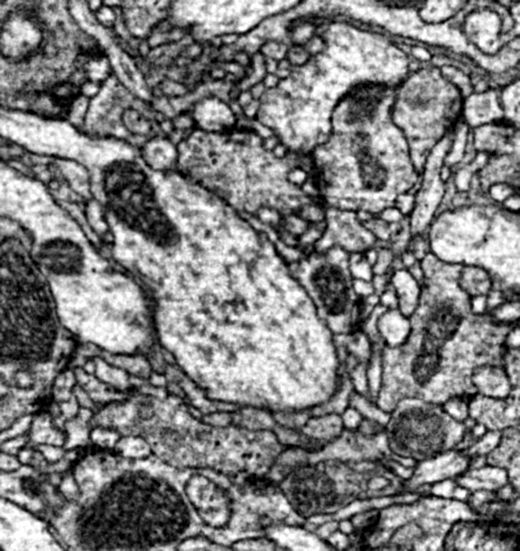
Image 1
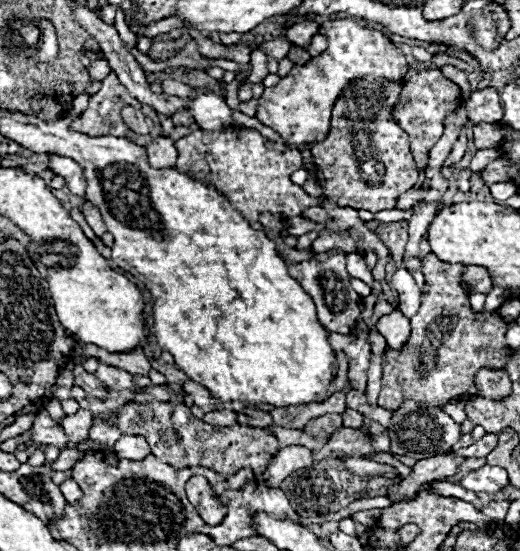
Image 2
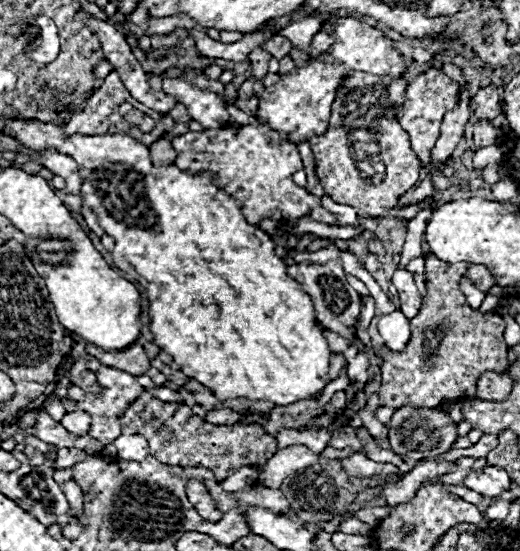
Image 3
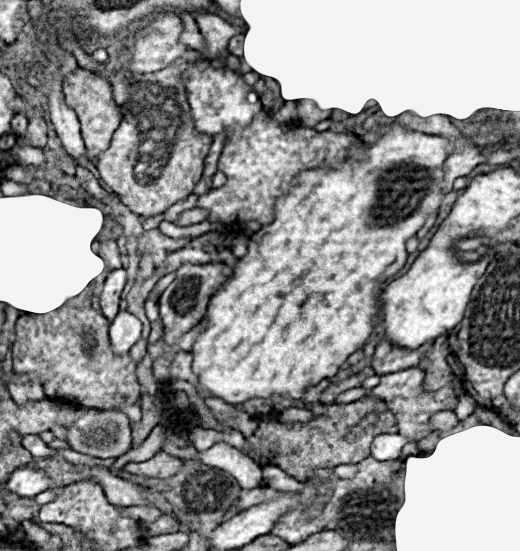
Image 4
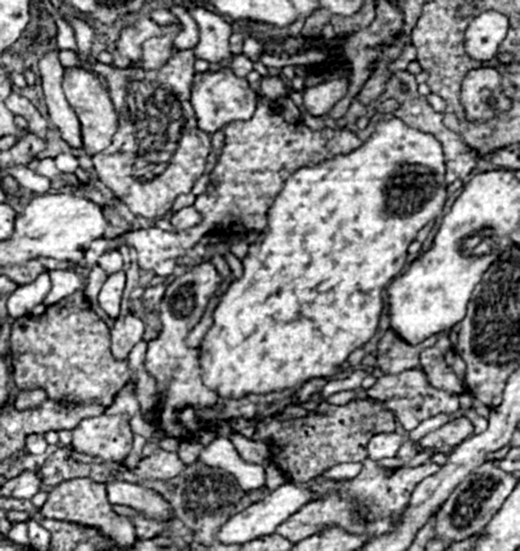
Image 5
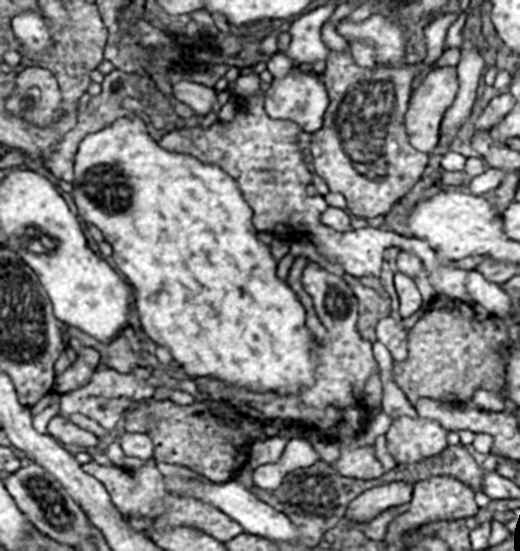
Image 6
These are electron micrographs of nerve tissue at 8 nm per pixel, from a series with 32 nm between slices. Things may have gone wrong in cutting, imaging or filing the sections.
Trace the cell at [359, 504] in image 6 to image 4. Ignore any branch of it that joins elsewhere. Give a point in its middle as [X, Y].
[121, 493]

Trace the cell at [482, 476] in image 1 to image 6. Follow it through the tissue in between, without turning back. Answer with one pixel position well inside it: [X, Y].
[498, 488]

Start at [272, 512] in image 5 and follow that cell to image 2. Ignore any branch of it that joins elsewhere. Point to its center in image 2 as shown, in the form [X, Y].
[290, 537]

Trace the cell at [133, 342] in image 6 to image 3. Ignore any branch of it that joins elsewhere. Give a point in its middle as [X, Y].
[134, 361]

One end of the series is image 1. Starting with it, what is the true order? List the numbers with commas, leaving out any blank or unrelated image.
1, 2, 3, 4, 5, 6

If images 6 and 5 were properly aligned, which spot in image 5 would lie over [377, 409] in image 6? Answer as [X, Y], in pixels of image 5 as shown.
[142, 409]

